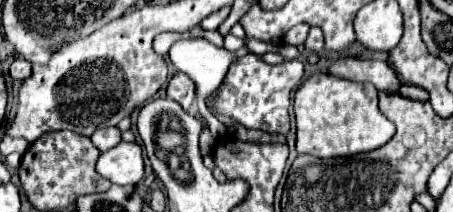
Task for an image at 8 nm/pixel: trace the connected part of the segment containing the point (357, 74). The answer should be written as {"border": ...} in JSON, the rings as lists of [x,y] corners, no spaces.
{"border":[[[336,60],[336,69],[329,69],[328,73],[356,82],[372,82],[378,90],[388,94],[400,94],[402,88],[400,76],[380,60]]]}

